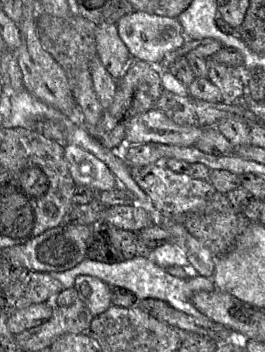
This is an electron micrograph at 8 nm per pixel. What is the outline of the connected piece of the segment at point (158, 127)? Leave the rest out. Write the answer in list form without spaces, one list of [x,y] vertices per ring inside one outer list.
[[[154,108],[129,122],[125,139],[126,145],[150,143],[191,147],[203,131],[201,127],[178,125]]]

